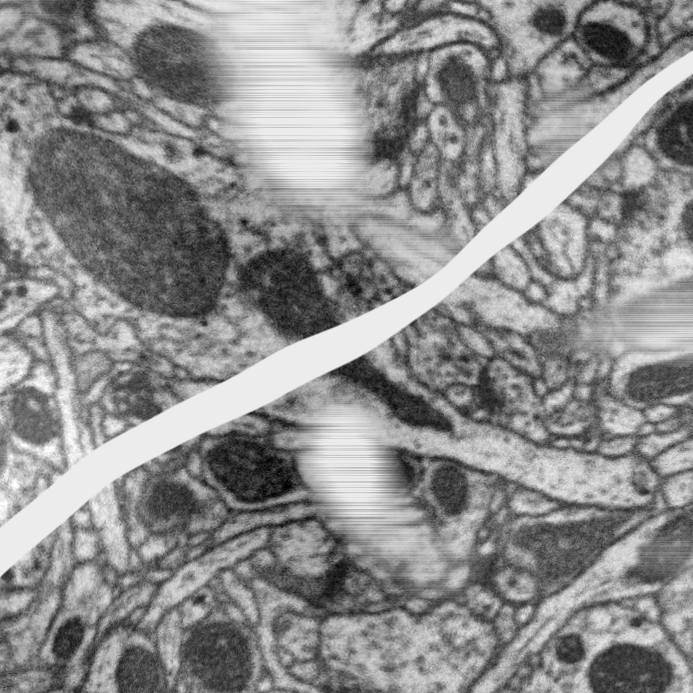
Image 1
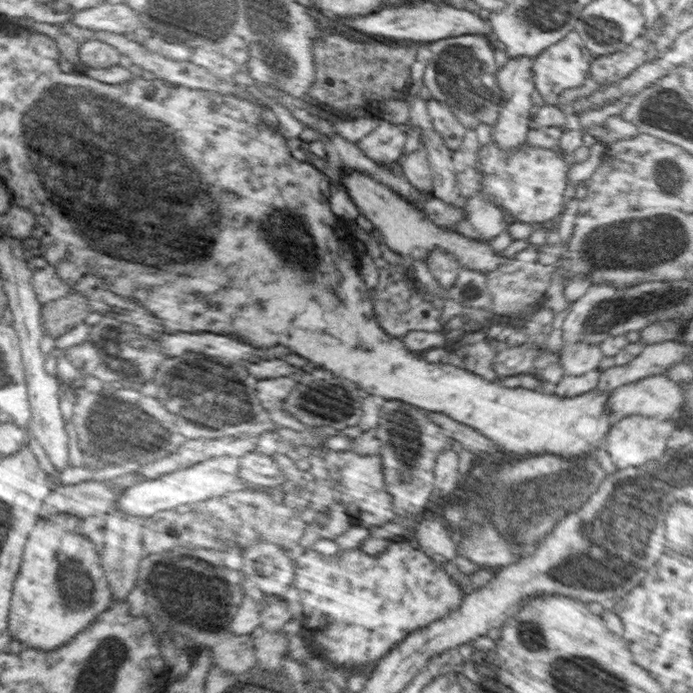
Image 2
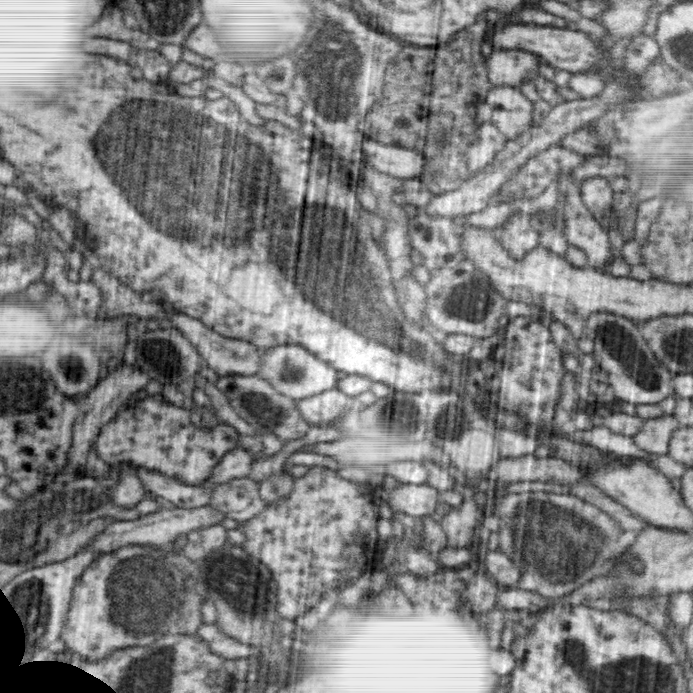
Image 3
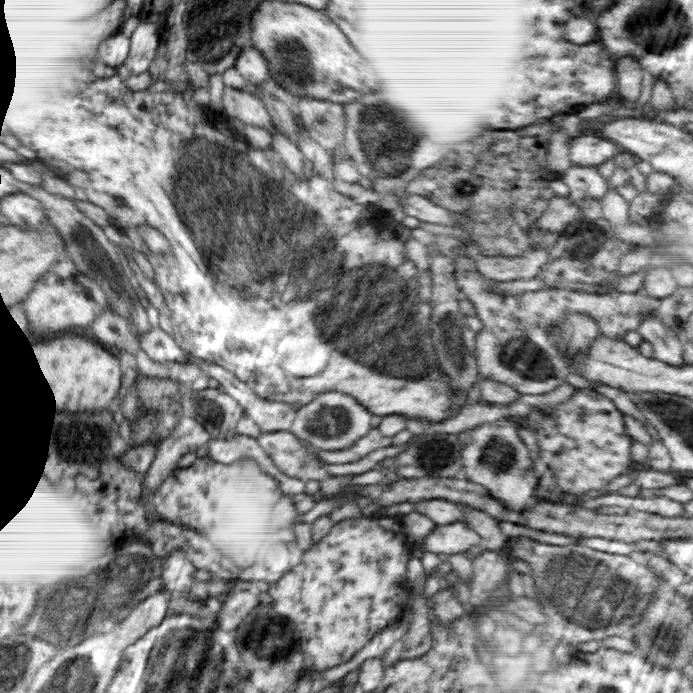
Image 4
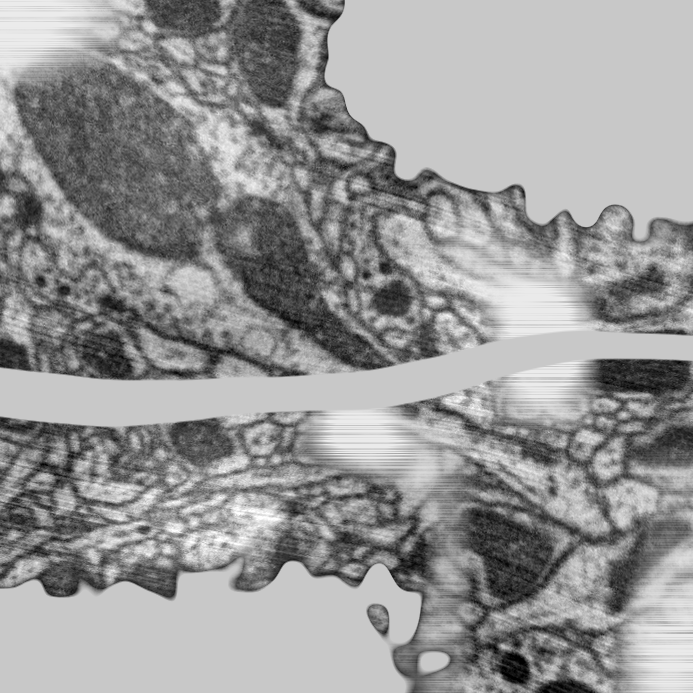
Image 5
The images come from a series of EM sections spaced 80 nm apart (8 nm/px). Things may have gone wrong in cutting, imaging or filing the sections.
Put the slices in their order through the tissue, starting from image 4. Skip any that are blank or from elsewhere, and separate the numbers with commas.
4, 3, 5, 1, 2

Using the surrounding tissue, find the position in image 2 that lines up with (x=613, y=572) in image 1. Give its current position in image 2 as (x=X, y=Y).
(x=573, y=563)

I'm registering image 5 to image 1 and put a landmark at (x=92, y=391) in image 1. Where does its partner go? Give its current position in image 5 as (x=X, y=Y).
(x=69, y=343)

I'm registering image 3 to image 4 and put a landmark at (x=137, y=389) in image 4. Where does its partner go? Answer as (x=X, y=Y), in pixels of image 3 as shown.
(x=66, y=342)

